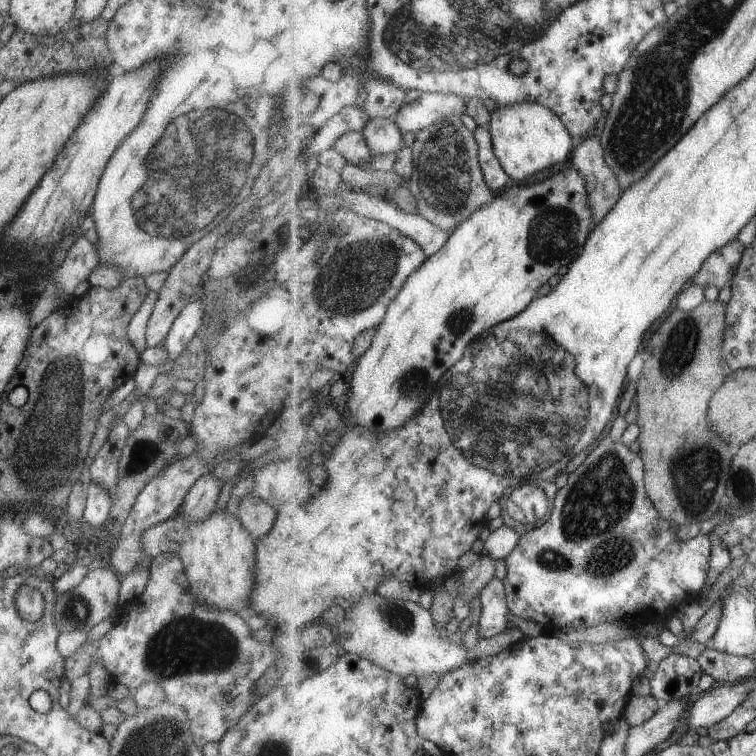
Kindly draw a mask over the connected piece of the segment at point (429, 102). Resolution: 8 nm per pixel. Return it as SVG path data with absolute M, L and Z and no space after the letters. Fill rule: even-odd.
M422 93L415 100L404 104L394 119L404 133L416 133L447 115L465 114L467 99L465 96L443 93Z

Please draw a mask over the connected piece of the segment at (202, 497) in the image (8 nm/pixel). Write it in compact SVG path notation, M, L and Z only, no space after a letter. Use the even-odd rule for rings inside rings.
M213 472L199 476L185 493L179 513L191 517L194 521L208 517L215 509L222 480Z

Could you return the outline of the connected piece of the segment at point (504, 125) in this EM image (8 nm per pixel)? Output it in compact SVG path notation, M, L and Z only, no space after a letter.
M523 101L498 105L491 112L489 129L494 151L512 184L525 184L545 174L555 172L553 166L566 165L577 144L561 117L548 106L538 102Z

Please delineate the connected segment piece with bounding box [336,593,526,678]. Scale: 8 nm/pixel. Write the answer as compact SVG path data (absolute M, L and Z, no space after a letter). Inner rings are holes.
M367 593L356 605L346 610L345 620L336 629L337 641L347 653L361 655L403 678L411 674L417 677L430 674L441 678L465 663L495 656L500 651L506 652L507 648L526 636L518 628L509 628L496 637L481 638L473 648L467 650L461 643L453 644L448 638L441 638L435 622L432 611L425 610L419 603L388 599L379 593Z

